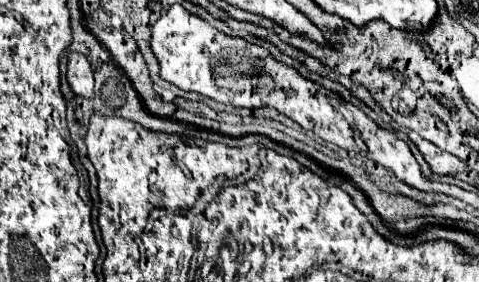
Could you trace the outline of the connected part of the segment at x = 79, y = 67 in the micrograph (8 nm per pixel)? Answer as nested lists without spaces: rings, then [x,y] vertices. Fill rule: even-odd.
[[[67,53],[67,83],[76,96],[93,98],[93,71],[83,53]]]

